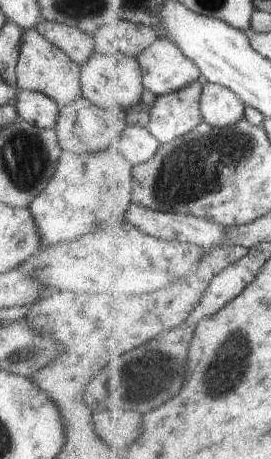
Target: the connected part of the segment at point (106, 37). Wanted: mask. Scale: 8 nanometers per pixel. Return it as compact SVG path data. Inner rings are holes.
M129 21L105 23L92 35L93 51L99 54L125 53L136 58L159 37L144 24Z

